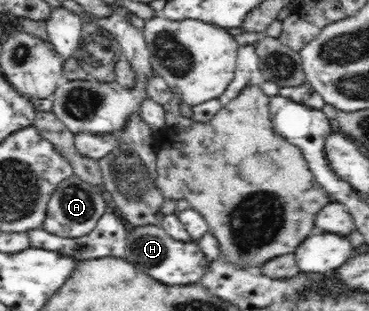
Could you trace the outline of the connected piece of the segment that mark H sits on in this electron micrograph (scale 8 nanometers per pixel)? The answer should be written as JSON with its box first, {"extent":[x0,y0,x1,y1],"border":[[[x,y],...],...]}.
{"extent":[123,226,211,286],"border":[[[140,226],[134,228],[128,234],[128,248],[126,256],[123,259],[129,261],[134,267],[139,268],[142,272],[150,274],[158,282],[170,286],[188,286],[198,284],[206,274],[206,270],[211,266],[211,262],[199,248],[196,241],[182,242],[171,238],[159,226]]]}

